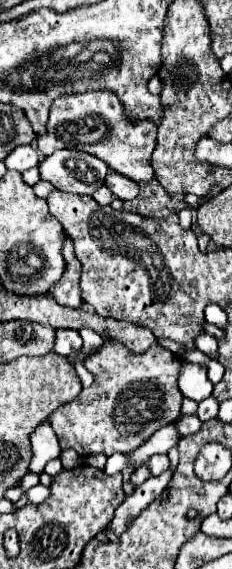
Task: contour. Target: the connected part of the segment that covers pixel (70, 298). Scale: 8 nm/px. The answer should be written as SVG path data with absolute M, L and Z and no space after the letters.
M70 237L64 239L62 255L64 255L64 261L66 261L66 269L62 273L62 279L48 293L52 295L52 299L56 303L78 309L82 305L82 291L80 291L82 265L80 265L80 261L74 255L74 243L72 243Z

